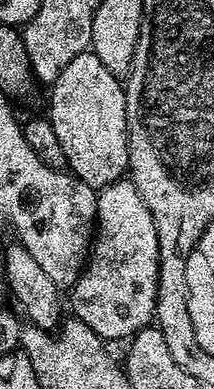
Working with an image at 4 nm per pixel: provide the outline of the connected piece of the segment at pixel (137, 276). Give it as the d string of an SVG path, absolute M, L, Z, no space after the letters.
M130 177L118 178L113 184L102 187L95 200L95 225L97 233L94 235L87 265L84 266L78 282L69 290L69 310L74 317L79 318L97 336L104 340L111 338L130 339L138 330L152 325L155 317L155 301L159 287L159 237L157 228L153 224L153 216L141 196L137 192L135 183Z

